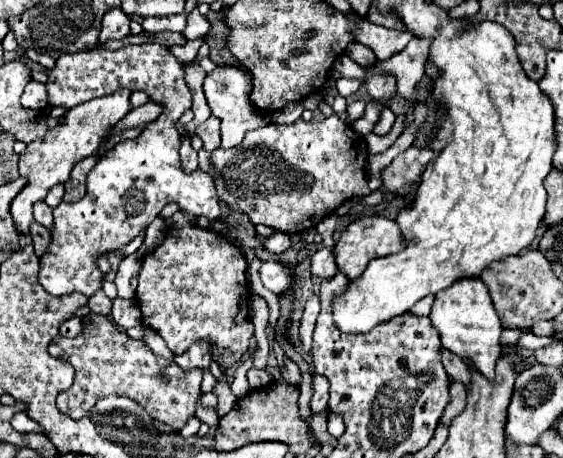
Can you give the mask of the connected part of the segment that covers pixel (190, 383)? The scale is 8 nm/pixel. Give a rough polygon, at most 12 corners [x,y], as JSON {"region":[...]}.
{"region":[[102,315],[52,357],[72,363],[58,409],[80,419],[126,395],[180,431],[202,371],[182,371]]}

